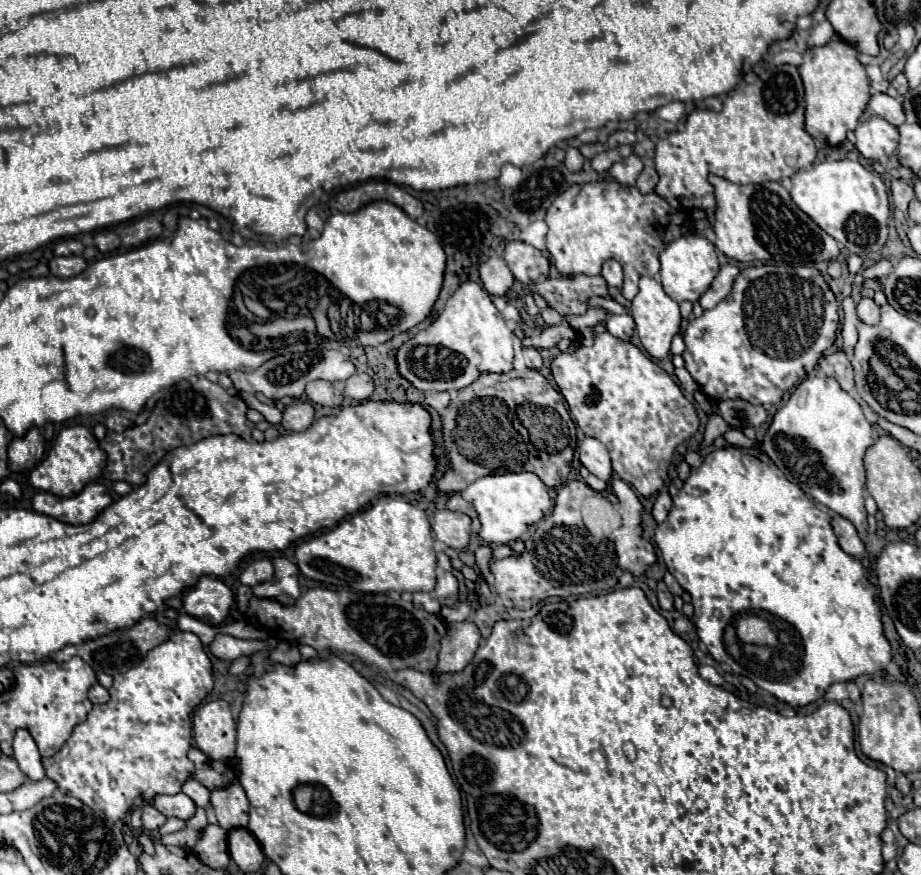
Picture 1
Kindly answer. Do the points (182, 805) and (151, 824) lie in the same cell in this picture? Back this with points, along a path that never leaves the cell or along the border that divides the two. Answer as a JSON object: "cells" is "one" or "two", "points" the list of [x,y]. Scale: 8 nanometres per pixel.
{"cells":"two","points":[[140,806],[147,803],[153,804],[158,810],[160,810],[162,814],[164,814],[164,816],[167,817]]}

